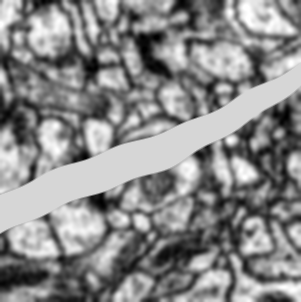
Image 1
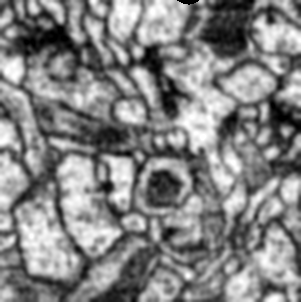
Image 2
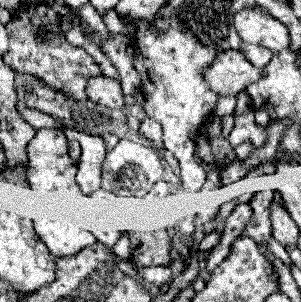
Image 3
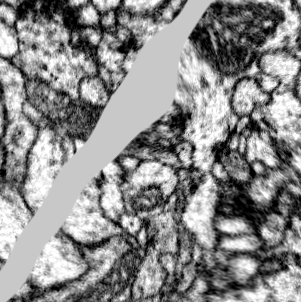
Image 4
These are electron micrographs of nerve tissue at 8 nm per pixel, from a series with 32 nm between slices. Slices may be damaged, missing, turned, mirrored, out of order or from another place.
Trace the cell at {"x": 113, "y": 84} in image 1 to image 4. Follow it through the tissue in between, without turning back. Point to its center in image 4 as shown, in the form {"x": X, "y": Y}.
{"x": 92, "y": 92}

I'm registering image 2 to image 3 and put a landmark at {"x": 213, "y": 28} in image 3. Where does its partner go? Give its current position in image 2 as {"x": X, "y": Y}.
{"x": 231, "y": 42}

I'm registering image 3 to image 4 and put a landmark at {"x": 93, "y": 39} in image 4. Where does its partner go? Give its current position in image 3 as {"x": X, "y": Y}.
{"x": 93, "y": 35}

